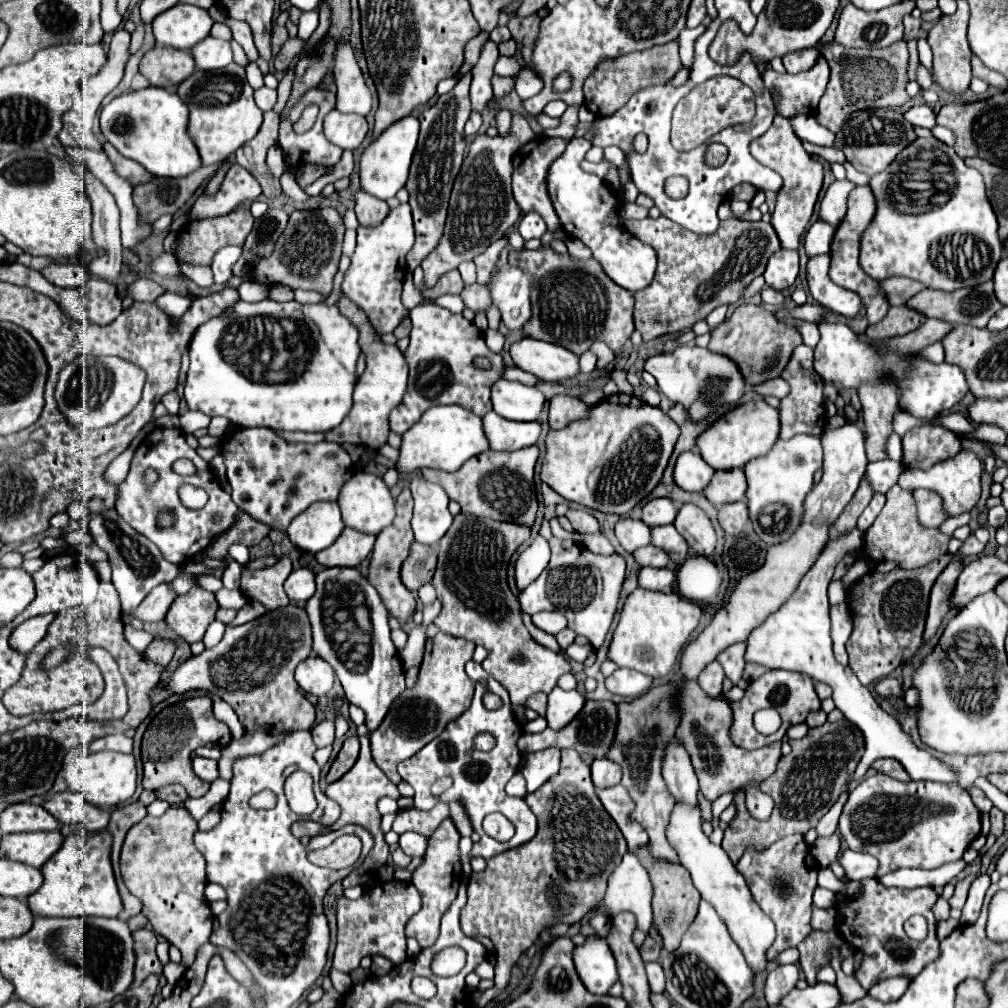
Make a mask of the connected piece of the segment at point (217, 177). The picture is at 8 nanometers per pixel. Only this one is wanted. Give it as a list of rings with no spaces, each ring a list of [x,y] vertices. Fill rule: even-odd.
[[[226,161],[216,172],[216,174],[211,178],[209,181],[204,194],[214,194],[218,191],[219,187],[221,186],[221,183],[223,182],[223,179],[231,167],[232,163]]]

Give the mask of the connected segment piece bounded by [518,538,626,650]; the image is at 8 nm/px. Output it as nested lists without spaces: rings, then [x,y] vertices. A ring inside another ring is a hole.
[[[550,540],[552,558],[548,568],[518,594],[522,612],[532,614],[540,610],[558,610],[568,618],[568,626],[590,640],[598,650],[604,644],[604,638],[610,630],[612,618],[618,608],[620,590],[626,576],[626,560],[620,554],[612,556],[594,556],[582,544],[570,540]]]

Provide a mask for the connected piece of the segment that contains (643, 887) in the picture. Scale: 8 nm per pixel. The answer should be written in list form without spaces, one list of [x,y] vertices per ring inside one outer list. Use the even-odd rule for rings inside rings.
[[[624,854],[620,866],[610,874],[606,896],[598,908],[608,908],[610,916],[628,910],[636,916],[636,926],[648,932],[652,924],[652,882],[636,854]]]

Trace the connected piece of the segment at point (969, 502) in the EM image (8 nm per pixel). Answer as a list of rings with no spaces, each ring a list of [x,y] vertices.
[[[962,449],[962,452],[950,460],[942,460],[934,464],[928,470],[918,470],[918,468],[906,468],[898,480],[898,484],[906,490],[916,490],[916,488],[928,488],[938,492],[944,498],[944,508],[948,516],[958,516],[962,512],[972,510],[972,506],[980,498],[980,476],[982,476],[982,462],[974,452],[969,449]]]

